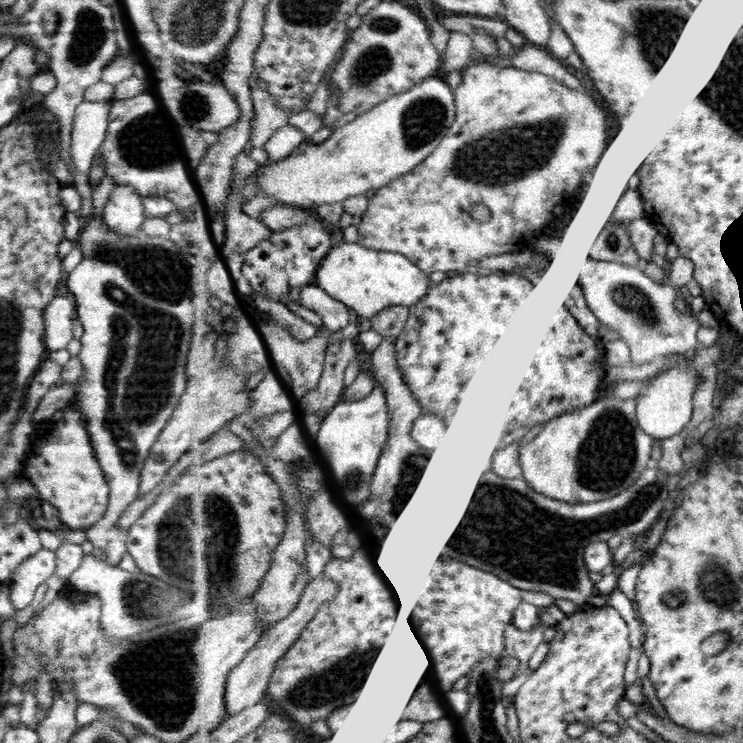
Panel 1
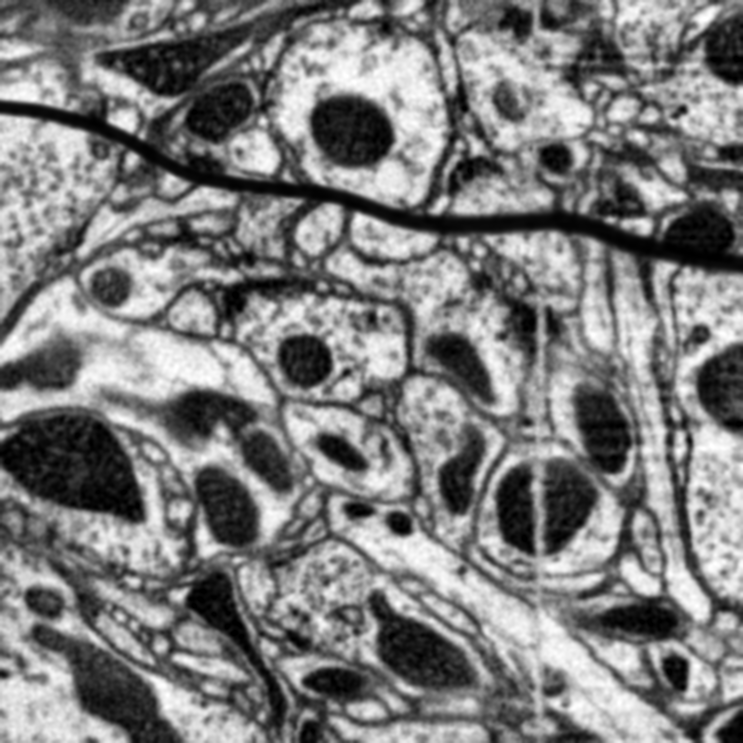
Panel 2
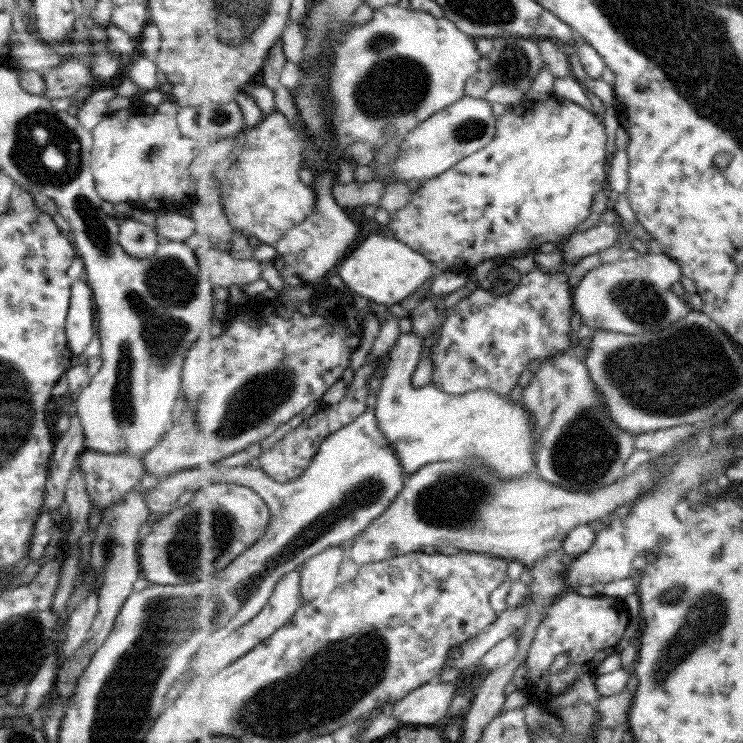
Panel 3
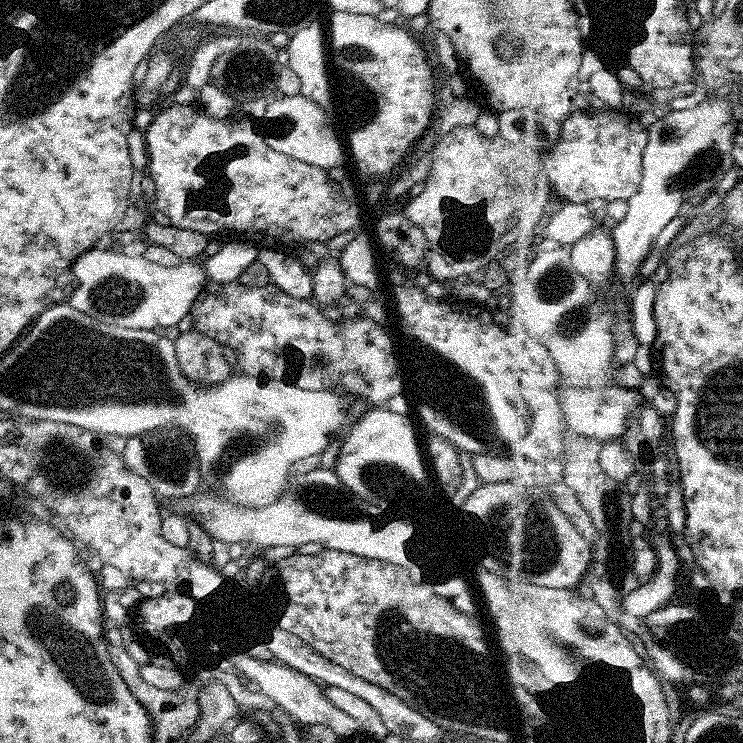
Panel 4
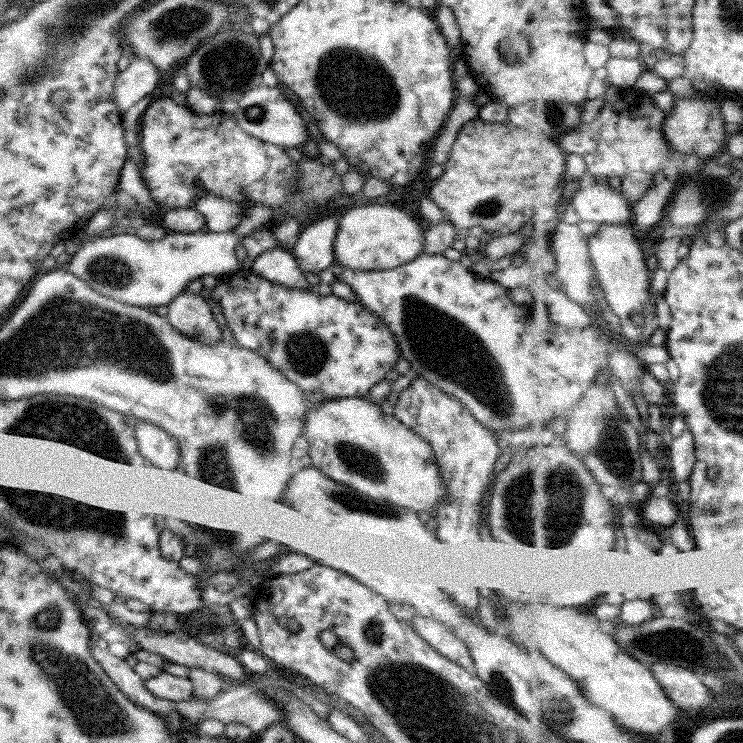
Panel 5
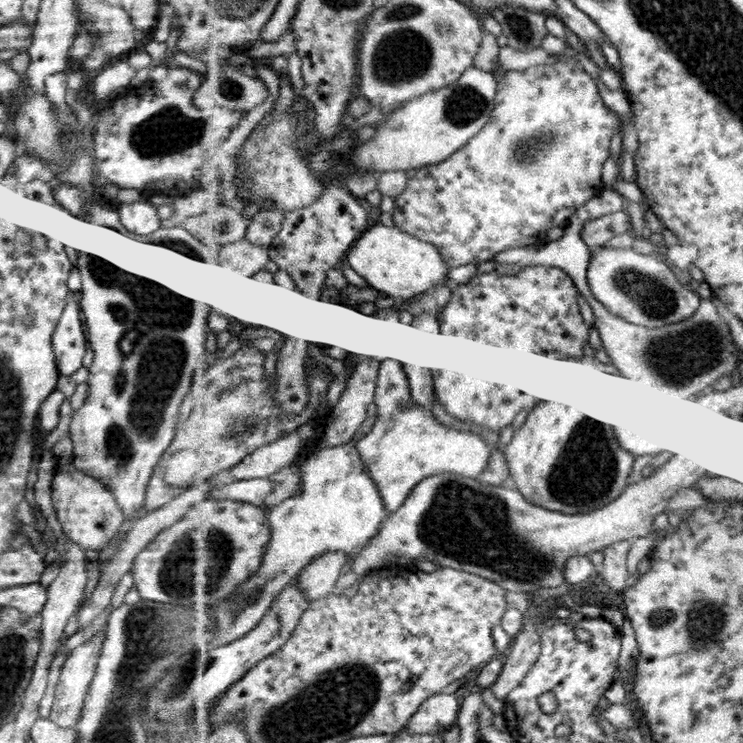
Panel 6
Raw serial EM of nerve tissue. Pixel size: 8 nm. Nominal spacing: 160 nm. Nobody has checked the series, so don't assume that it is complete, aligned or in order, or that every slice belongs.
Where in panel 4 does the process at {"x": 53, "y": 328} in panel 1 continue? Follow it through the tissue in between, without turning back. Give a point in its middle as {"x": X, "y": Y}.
{"x": 647, "y": 329}

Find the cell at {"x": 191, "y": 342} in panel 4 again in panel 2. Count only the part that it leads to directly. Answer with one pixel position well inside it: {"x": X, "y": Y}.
{"x": 195, "y": 313}

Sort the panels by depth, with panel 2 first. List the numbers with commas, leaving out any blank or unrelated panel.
2, 5, 4, 3, 6, 1

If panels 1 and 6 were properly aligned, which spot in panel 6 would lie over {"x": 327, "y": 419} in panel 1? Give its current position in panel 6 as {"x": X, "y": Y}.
{"x": 360, "y": 442}

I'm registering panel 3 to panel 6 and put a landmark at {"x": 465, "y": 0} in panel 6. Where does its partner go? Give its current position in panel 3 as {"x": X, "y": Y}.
{"x": 457, "y": 24}

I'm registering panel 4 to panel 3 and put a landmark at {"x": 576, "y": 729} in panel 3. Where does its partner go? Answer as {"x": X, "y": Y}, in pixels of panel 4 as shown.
{"x": 173, "y": 727}

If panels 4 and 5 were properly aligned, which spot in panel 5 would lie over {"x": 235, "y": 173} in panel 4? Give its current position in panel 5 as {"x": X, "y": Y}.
{"x": 220, "y": 157}

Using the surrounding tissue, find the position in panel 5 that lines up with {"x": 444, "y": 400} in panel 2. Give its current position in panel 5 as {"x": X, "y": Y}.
{"x": 444, "y": 395}

